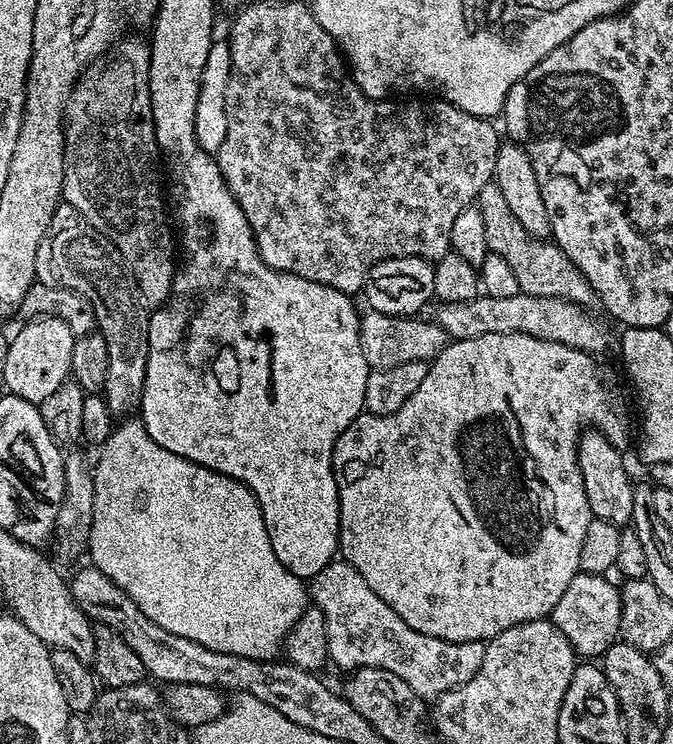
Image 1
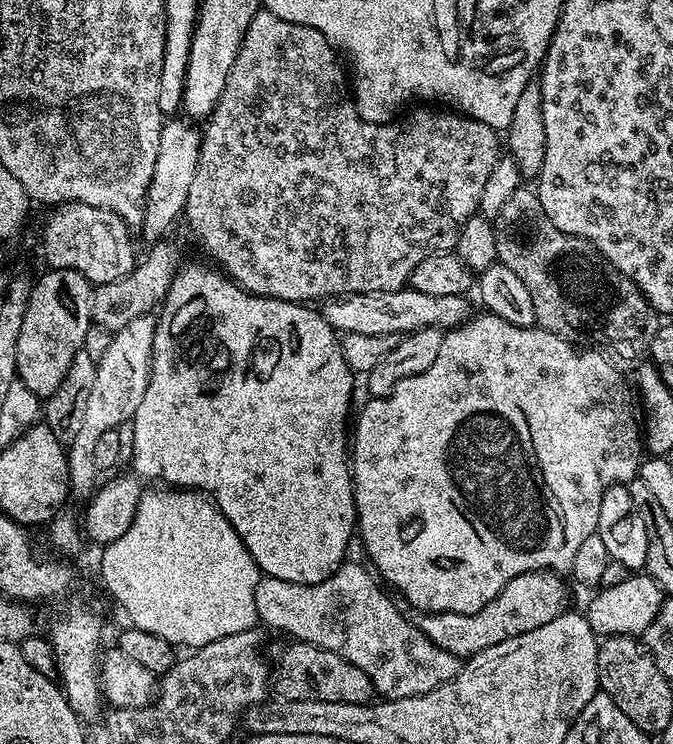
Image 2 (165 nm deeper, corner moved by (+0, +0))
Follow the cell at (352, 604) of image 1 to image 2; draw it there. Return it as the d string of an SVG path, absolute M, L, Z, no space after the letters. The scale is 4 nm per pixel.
M345 562L330 578L317 584L291 584L264 576L254 590L259 623L285 632L293 641L313 644L346 658L366 673L373 689L385 700L426 694L450 682L460 673L461 657L430 642L409 617L407 620L396 609L377 577L365 568Z

